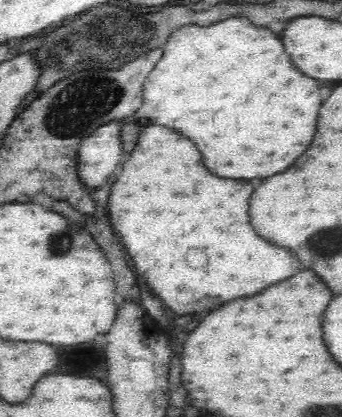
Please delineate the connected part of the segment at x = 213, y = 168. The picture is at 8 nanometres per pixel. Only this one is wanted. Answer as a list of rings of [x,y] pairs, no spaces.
[[[227,18],[225,22],[217,22],[213,26],[201,28],[197,24],[187,24],[174,30],[162,47],[163,54],[159,62],[153,66],[153,70],[149,71],[147,78],[143,82],[142,105],[133,115],[134,122],[137,124],[145,124],[155,122],[163,124],[163,126],[173,126],[175,130],[179,130],[183,136],[187,136],[189,140],[195,142],[195,146],[201,150],[203,154],[203,162],[207,166],[207,170],[211,174],[217,174],[221,178],[243,178],[243,180],[251,180],[255,174],[257,178],[267,178],[273,174],[279,174],[281,170],[287,170],[311,144],[313,136],[315,136],[315,126],[317,126],[317,114],[321,108],[321,94],[319,88],[315,84],[313,78],[303,76],[289,60],[289,54],[283,50],[283,44],[269,32],[269,30],[261,30],[255,28],[251,22],[243,22],[239,18]]]

